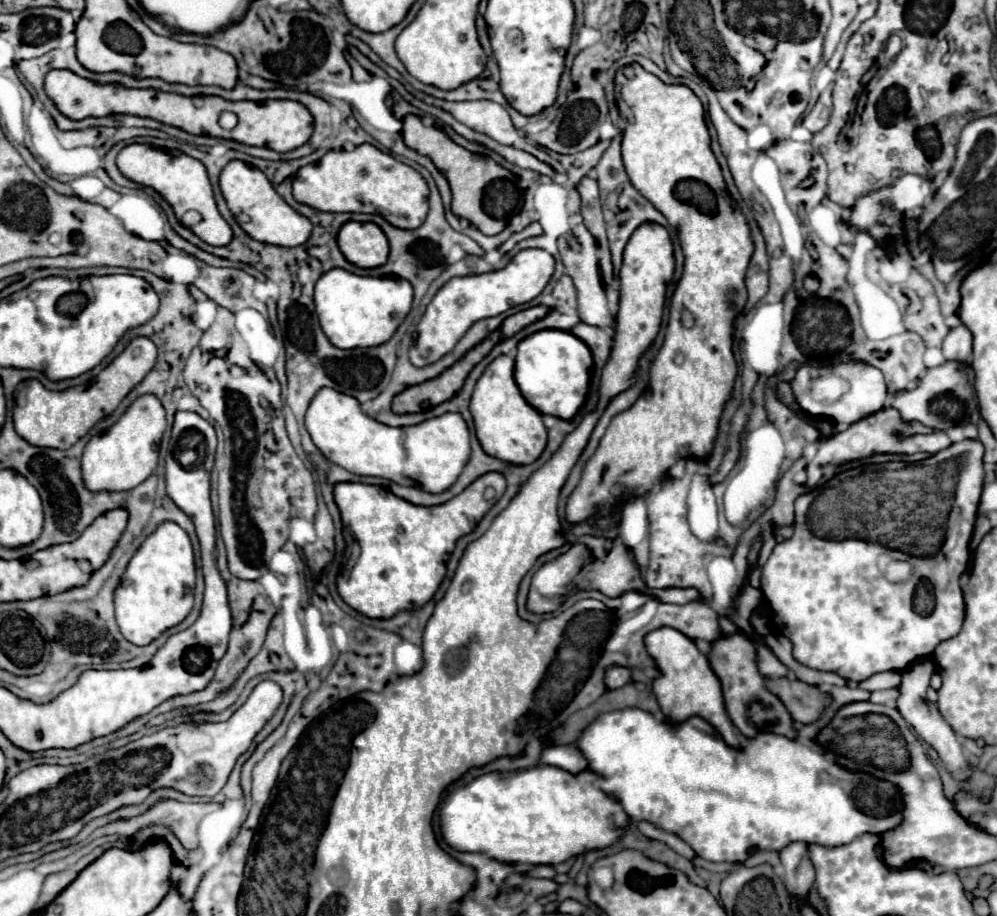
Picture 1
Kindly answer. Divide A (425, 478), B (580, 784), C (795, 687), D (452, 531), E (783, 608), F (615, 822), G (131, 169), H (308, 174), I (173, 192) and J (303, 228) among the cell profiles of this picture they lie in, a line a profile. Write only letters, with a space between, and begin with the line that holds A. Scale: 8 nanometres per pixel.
A
B F
C
D
E
G I
H
J

